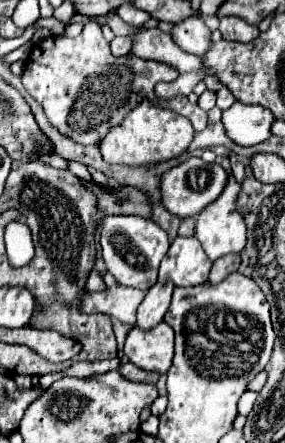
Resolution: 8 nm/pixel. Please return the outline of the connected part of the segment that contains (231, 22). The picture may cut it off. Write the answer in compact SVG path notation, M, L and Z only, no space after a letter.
M222 17L218 31L222 33L224 39L228 41L238 41L238 43L248 43L260 35L256 25L248 25L240 17Z

